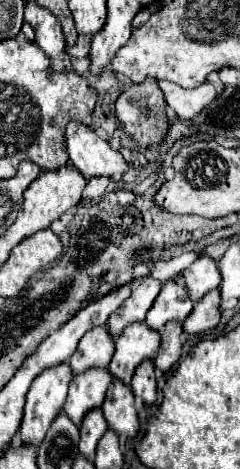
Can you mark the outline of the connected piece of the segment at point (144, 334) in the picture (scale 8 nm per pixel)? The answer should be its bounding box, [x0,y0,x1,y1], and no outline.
[108,323,160,385]

